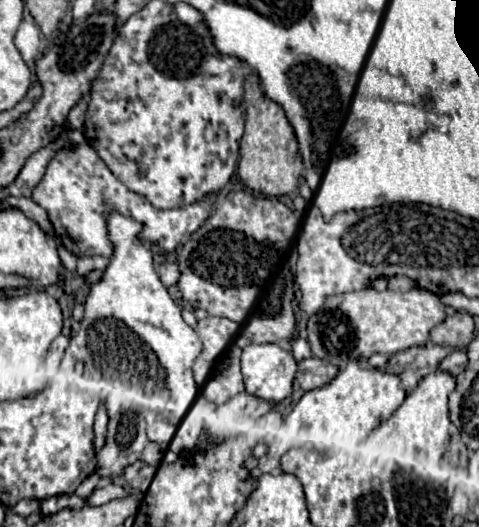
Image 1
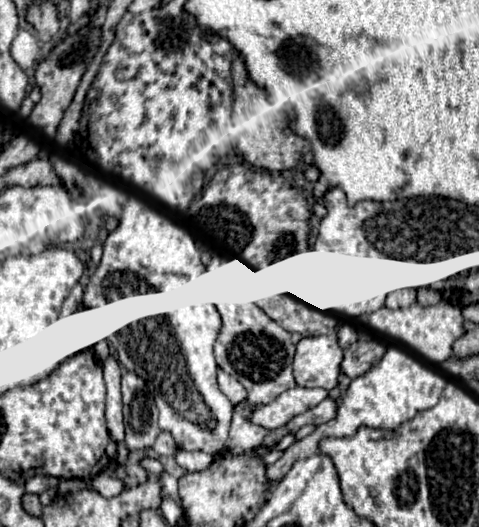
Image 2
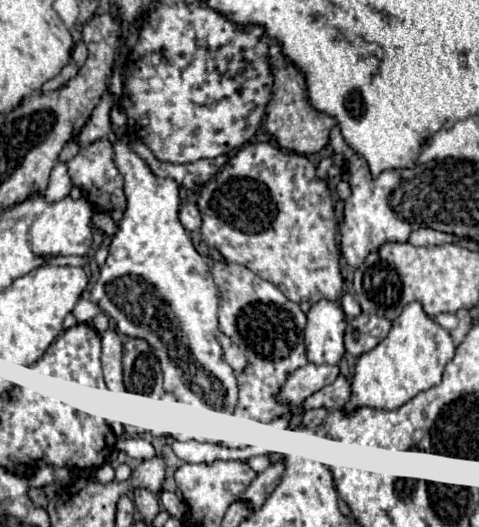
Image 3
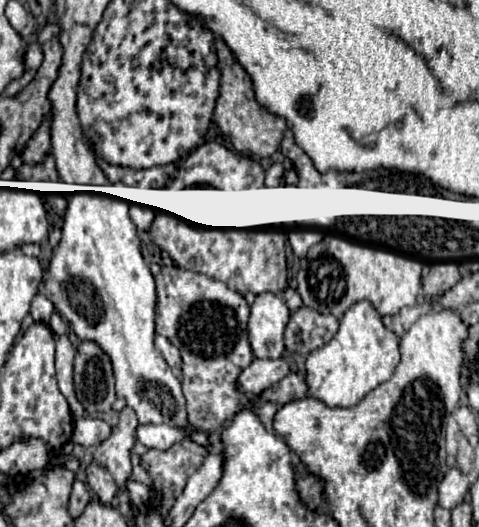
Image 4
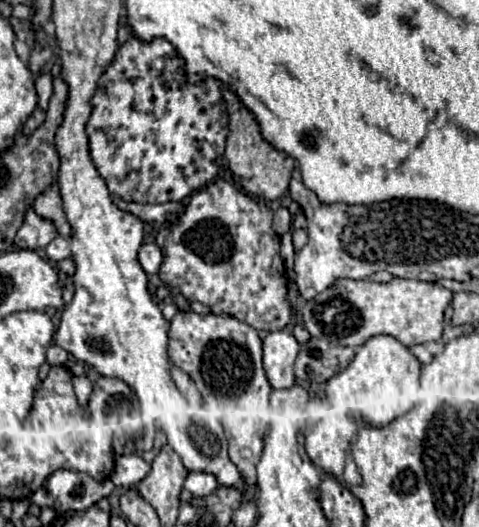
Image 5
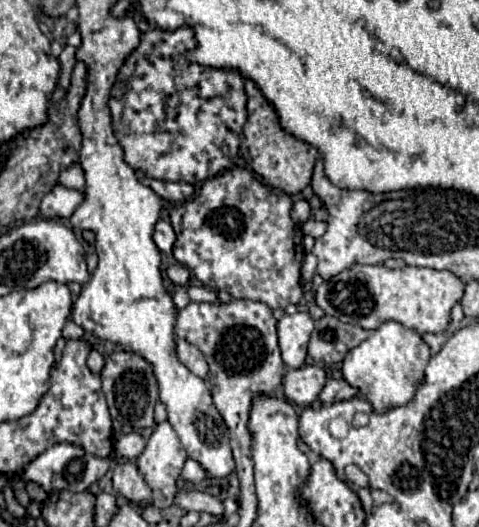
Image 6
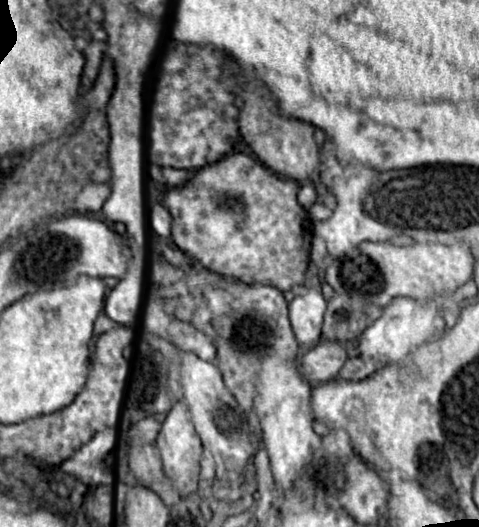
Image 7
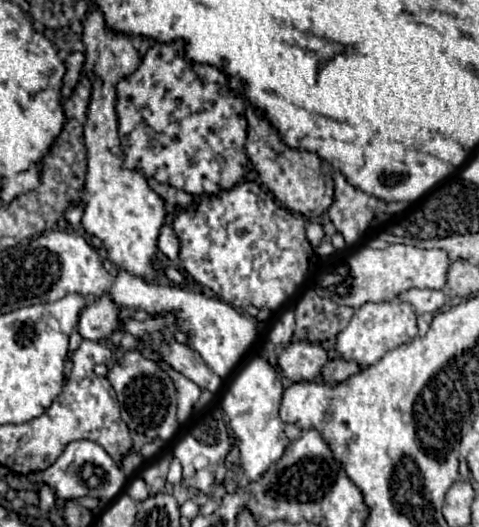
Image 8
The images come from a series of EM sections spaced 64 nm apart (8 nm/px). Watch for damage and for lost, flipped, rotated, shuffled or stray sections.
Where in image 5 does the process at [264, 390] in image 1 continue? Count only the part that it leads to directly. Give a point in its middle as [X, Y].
[281, 349]

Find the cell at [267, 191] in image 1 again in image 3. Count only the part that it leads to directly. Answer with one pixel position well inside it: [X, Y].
[290, 116]

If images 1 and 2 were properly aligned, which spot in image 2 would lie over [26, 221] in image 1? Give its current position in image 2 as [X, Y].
[40, 187]

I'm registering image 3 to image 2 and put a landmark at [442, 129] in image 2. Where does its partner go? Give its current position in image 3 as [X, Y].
[464, 105]

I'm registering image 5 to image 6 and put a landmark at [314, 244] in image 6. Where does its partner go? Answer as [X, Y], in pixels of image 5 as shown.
[294, 259]

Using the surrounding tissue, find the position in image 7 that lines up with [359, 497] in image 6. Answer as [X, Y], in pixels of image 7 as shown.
[377, 477]

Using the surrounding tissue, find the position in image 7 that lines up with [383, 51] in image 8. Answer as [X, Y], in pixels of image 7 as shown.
[374, 18]

